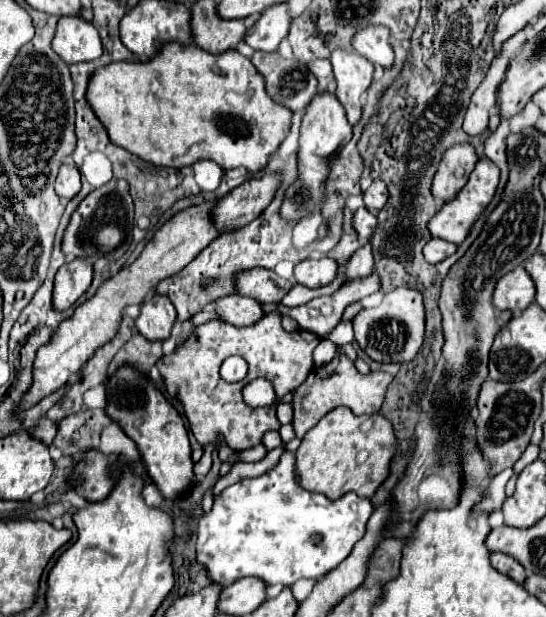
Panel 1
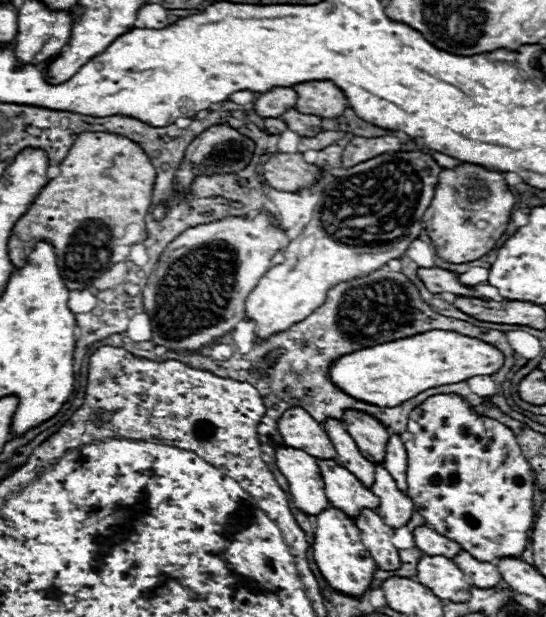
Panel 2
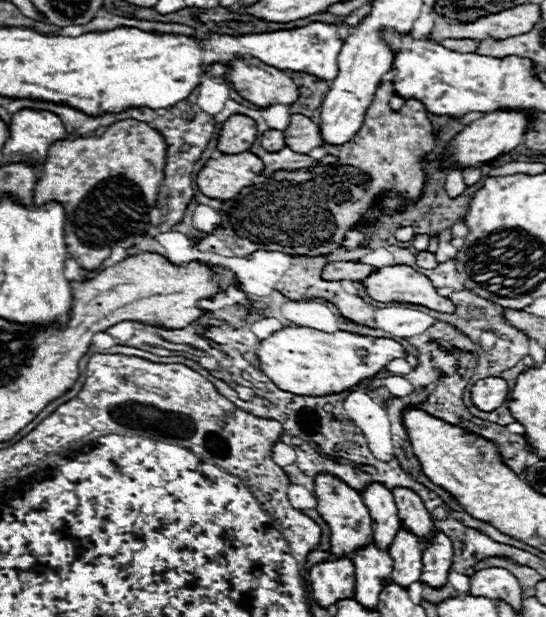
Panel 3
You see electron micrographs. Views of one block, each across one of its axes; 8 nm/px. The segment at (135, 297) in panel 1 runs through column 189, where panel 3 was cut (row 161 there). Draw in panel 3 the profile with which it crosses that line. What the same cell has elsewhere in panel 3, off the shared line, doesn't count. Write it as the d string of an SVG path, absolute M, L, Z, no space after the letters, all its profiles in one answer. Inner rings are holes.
M240 152L240 154L220 154L218 158L210 158L206 166L198 172L196 184L198 190L210 198L220 198L220 200L230 200L234 198L242 188L254 186L256 180L262 176L264 162L252 152Z

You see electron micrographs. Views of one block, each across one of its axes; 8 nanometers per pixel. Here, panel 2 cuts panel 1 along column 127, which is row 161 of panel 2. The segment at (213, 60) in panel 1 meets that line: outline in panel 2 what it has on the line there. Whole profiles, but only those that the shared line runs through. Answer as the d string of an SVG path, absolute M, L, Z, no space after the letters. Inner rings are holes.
M108 132L78 134L74 146L68 150L68 156L60 164L60 176L48 180L48 184L40 190L38 198L32 202L30 210L12 228L12 236L8 240L8 254L14 268L22 268L34 246L40 240L46 240L54 246L58 268L62 280L66 282L66 288L82 290L92 286L92 282L104 272L108 272L114 264L126 262L134 244L142 244L146 240L144 218L152 204L154 178L156 170L150 158L132 140Z

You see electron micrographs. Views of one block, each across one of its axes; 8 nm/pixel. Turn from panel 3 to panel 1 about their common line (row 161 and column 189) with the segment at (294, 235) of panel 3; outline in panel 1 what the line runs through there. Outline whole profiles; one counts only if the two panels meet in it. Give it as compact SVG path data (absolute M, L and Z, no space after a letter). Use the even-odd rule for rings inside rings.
M270 312L248 328L236 328L232 324L218 320L196 326L192 336L182 344L182 348L174 350L170 356L164 356L156 366L164 378L168 396L182 402L194 438L202 446L212 444L214 448L220 448L222 444L226 444L228 448L240 452L260 444L262 440L258 438L268 430L280 430L280 422L276 418L278 404L250 408L248 404L244 404L242 388L250 380L266 378L272 382L276 398L282 400L290 390L300 386L314 368L312 352L318 344L320 338L306 330L284 332L280 326L280 314ZM232 354L242 356L250 368L244 380L228 384L220 378L220 364L224 362L224 358ZM254 432L262 432L262 434L254 434Z

